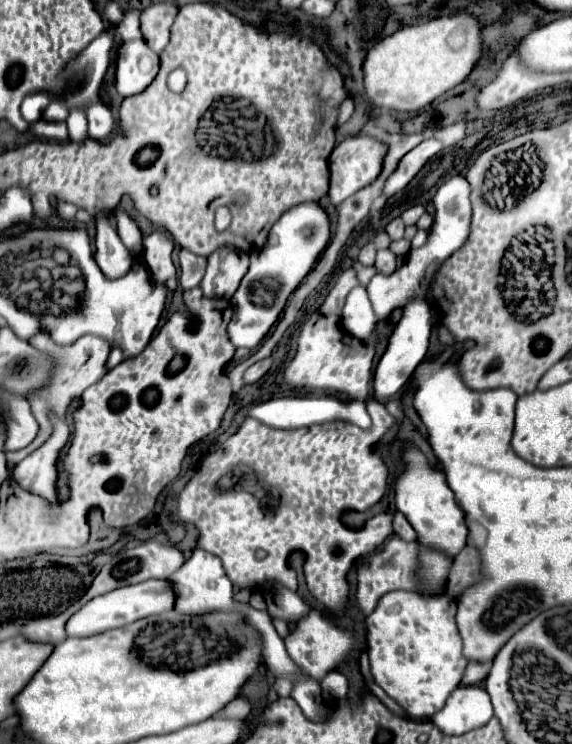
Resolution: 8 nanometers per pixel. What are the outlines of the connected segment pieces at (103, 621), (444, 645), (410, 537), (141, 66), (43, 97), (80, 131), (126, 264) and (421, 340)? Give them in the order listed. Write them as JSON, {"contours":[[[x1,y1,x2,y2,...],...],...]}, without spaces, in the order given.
{"contours":[[[147,580,135,586,127,586,123,590,113,590,111,594,103,594,99,598,89,600,79,612,75,612,67,622,67,634,69,636,91,636,105,630,113,630,131,622,137,622,141,618,147,618,151,614,167,612,175,606,175,592,169,580]],[[395,590,385,594,365,620,371,676,411,720,431,720,461,684,469,660,463,654,455,614,457,602,449,594,423,596,419,592]],[[395,512,395,518,393,518,393,528,395,528,395,534,405,540,405,542,415,542,417,540,417,534,415,530,411,528,411,524,407,520,403,520,403,514]],[[145,40,139,42,127,42,119,48,117,56,117,74,115,74,115,86,121,96,135,96,143,92,157,76,159,72,159,56,145,44]],[[39,92,39,94,31,94,27,96,27,100,23,100,21,104,21,114,27,122,37,122,41,120,43,110,49,106,49,102,55,100,55,96,47,94,47,92]],[[71,108,65,124,67,124,67,130,69,130,69,140,71,142,79,144,79,142,85,142,89,138,89,134,87,134,87,118,85,118,83,108]],[[101,210,95,214,95,224,97,224,95,262,109,280,115,280,131,270,133,258,119,240,115,228,111,226,109,214,111,214,109,210]],[[413,300,411,304,407,304,403,308,403,318,399,320,397,328,393,330,393,334,389,338,389,346,387,346,385,354,381,356,377,368,375,368,373,390,375,390,377,400,383,400,383,396,397,394,407,384,413,370,425,358,425,352,427,352,427,346,429,346,429,334,431,334,429,306,425,302,421,302,421,300]]]}

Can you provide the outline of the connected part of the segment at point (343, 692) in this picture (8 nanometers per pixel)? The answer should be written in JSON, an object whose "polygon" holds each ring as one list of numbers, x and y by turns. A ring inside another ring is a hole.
{"polygon":[[337,670,327,674,327,678,323,678,321,682,321,688,331,692,335,698,347,698,347,692,349,692,349,684,347,684,347,678,343,674,339,674]]}

